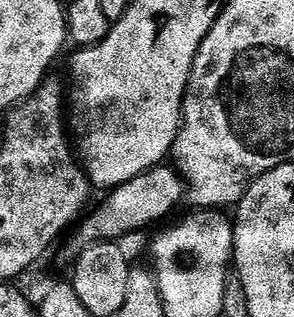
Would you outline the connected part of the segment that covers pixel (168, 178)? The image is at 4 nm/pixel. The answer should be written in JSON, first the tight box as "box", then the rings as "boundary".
{"box":[76,163,186,247],"boundary":[[[165,163],[154,169],[146,170],[142,175],[138,175],[126,183],[117,185],[105,197],[108,198],[92,214],[89,212],[79,222],[81,225],[80,230],[76,233],[76,241],[80,247],[115,242],[120,239],[116,237],[136,233],[139,229],[144,229],[147,225],[152,225],[155,221],[170,216],[179,207],[180,201],[182,205],[185,200],[186,186],[184,178],[180,176],[179,172],[171,164]]]}

